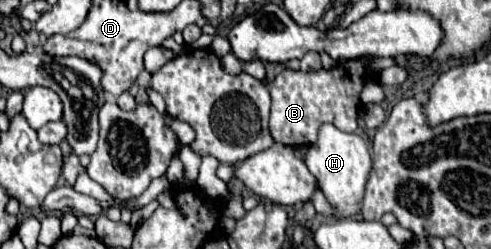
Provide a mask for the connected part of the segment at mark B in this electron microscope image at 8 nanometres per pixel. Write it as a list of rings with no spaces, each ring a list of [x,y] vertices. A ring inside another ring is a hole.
[[[347,60],[339,62],[333,70],[319,72],[301,72],[285,68],[275,76],[271,84],[271,118],[269,130],[275,142],[287,146],[303,146],[315,144],[317,132],[321,124],[333,124],[343,132],[357,130],[357,108],[359,108],[359,92],[363,88],[365,78],[365,60]]]

